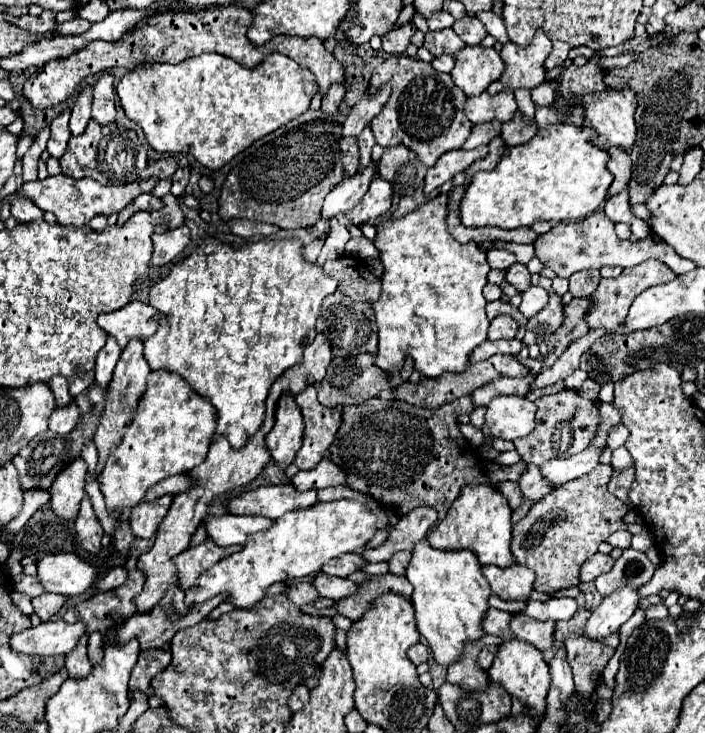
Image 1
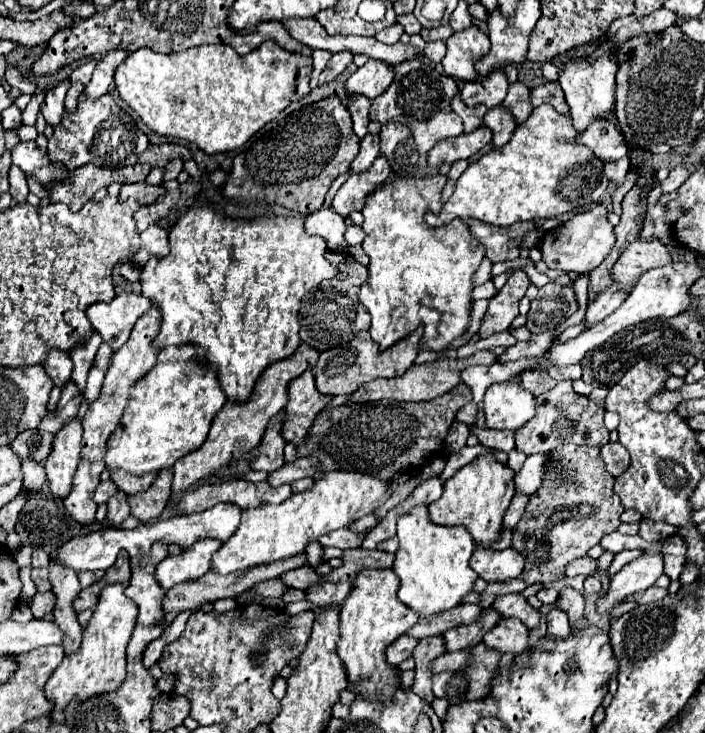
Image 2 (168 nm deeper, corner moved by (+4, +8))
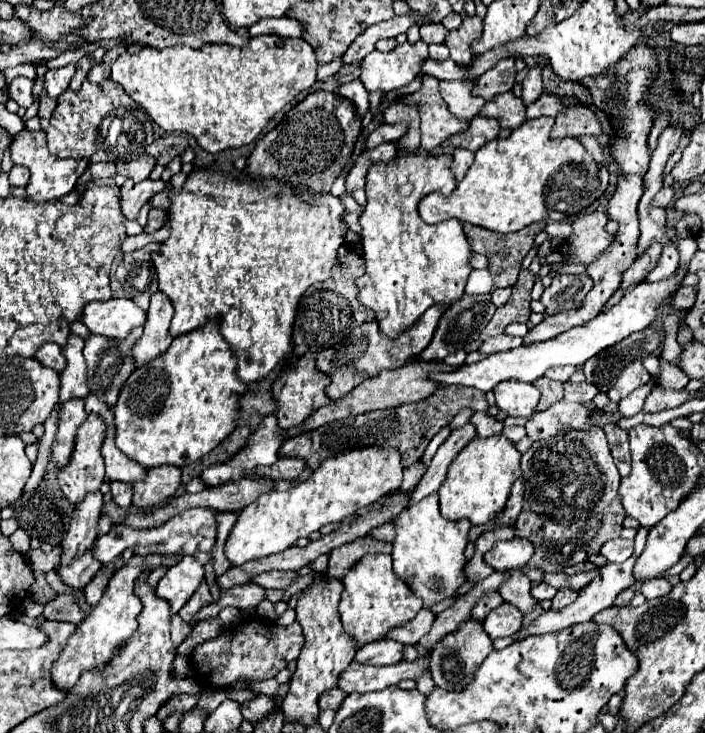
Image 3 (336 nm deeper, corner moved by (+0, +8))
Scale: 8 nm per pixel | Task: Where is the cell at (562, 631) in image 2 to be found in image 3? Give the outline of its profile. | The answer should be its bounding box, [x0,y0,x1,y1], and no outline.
[553,589,579,609]

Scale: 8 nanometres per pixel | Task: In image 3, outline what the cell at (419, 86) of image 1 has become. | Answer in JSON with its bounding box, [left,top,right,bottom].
[405,75,469,151]

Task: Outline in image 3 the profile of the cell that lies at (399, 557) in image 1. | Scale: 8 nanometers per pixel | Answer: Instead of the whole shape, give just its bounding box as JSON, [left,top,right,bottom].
[371,521,395,543]

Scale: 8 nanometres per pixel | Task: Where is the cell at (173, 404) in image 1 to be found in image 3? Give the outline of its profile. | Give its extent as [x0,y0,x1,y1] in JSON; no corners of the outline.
[113,319,247,469]

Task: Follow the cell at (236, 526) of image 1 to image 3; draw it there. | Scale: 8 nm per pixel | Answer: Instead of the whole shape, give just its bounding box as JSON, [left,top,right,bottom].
[95,509,217,563]

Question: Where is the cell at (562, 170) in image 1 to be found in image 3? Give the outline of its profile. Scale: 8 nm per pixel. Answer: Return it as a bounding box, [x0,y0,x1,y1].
[417,117,609,233]

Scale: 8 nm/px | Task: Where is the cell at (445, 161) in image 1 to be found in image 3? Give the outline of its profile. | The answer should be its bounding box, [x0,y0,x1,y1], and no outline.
[443,117,501,151]

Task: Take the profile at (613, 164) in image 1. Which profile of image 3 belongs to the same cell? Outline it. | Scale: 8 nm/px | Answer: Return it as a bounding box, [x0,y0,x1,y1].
[551,105,601,137]

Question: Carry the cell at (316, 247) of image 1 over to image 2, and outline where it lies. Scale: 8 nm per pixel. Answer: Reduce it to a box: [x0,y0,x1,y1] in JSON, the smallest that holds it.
[305,207,349,251]

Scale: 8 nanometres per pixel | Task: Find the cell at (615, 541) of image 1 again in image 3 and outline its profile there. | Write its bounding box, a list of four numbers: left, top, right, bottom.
[599,537,633,563]

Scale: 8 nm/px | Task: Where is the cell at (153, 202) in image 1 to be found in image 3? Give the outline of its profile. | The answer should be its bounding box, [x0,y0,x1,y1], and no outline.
[121,179,167,219]

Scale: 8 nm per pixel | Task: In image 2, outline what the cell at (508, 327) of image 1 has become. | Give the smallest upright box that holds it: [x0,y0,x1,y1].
[479,269,529,337]

